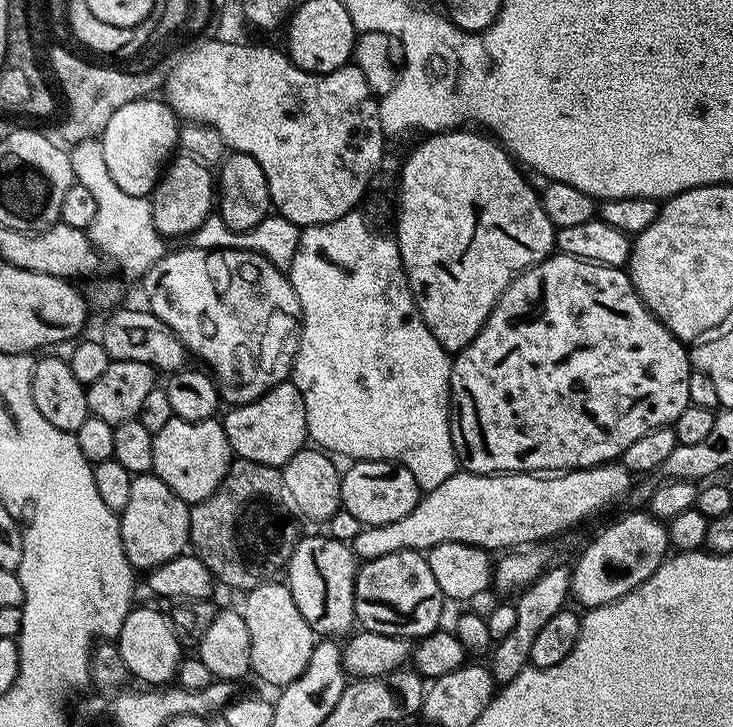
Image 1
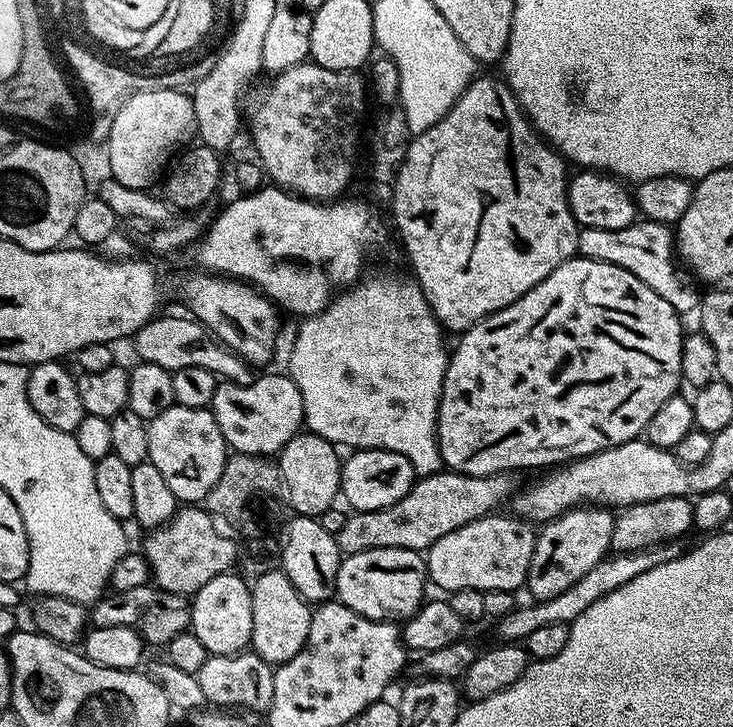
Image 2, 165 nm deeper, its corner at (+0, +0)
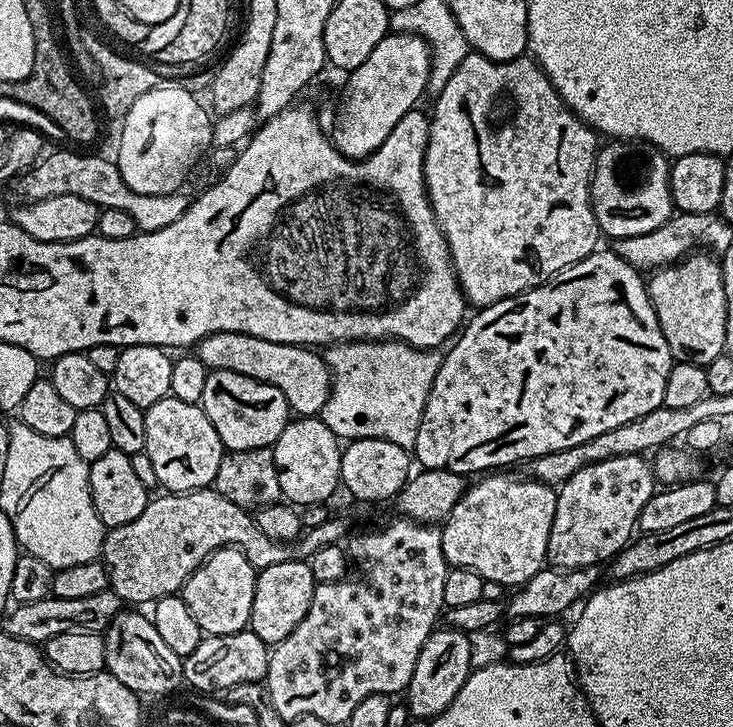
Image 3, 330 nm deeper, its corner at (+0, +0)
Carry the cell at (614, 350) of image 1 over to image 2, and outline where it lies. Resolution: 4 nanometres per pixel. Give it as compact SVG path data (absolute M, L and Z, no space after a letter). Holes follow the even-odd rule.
M573 258L562 262L562 266L558 266L558 270L554 270L542 282L538 282L538 286L534 286L526 294L522 294L522 298L518 298L518 302L514 302L510 306L506 306L502 310L498 310L492 316L487 316L484 320L480 320L469 328L467 332L459 337L460 345L455 349L451 349L448 358L448 369L444 375L444 385L442 386L442 394L440 395L440 405L438 406L438 414L436 415L436 441L440 447L440 459L445 469L453 472L461 472L467 476L493 476L495 472L512 472L520 470L516 468L544 468L549 466L560 466L565 462L571 462L583 457L601 452L607 448L618 446L627 440L637 439L647 429L650 418L654 418L654 414L658 414L658 410L662 406L662 402L666 402L671 396L677 395L678 389L681 387L682 377L680 367L682 366L682 346L684 345L684 337L686 329L680 325L682 320L681 313L676 311L674 306L670 306L670 302L666 302L666 298L662 298L654 290L650 290L650 286L646 286L638 278L634 278L634 274L630 274L630 270L622 270L622 266L614 266L610 262L598 262L597 260L586 260L583 258Z

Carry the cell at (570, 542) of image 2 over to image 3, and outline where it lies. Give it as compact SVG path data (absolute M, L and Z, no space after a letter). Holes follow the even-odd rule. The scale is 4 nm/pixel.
M643 455L606 458L606 462L582 466L574 478L559 485L548 539L547 563L551 567L567 570L603 565L630 543L640 523L642 506L658 488L653 465L644 460Z

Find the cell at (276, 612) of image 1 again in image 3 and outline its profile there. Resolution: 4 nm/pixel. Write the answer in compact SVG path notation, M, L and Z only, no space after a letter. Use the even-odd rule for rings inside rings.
M307 559L287 560L259 569L254 586L254 606L250 610L250 631L270 646L282 642L282 638L287 638L294 626L306 618L317 583Z

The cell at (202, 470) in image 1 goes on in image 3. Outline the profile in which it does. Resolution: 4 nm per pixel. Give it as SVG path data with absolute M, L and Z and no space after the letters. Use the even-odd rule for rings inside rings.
M167 396L162 402L154 402L144 413L146 422L146 446L144 452L154 465L157 485L169 492L193 492L195 488L207 488L218 474L218 466L226 451L218 438L218 430L206 418L199 404L178 402Z

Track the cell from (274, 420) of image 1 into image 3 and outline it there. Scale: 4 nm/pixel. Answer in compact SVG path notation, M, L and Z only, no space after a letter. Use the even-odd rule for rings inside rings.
M230 370L209 371L199 405L206 418L210 418L214 430L218 430L218 438L225 449L230 452L271 448L290 419L288 399L282 390Z

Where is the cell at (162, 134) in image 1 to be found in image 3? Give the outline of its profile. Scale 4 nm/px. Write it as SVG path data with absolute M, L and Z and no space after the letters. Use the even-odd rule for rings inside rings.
M156 86L149 87L146 94L142 94L142 98L138 98L138 102L134 102L134 106L130 106L130 110L122 118L125 122L122 133L122 148L119 151L118 162L116 163L120 167L120 173L122 178L126 182L126 186L130 186L130 190L138 190L138 194L170 194L171 192L179 192L185 186L184 179L192 172L192 167L199 162L204 156L204 151L207 148L211 149L213 147L212 142L212 129L213 129L213 117L208 117L210 115L209 109L199 104L190 93L184 88L156 88Z

